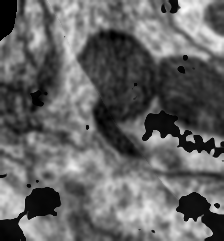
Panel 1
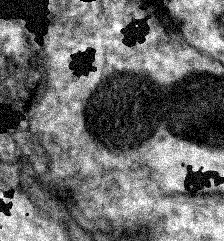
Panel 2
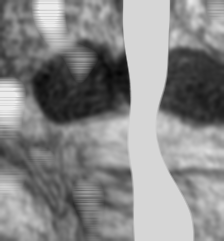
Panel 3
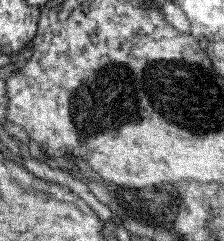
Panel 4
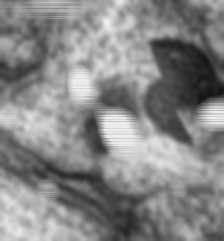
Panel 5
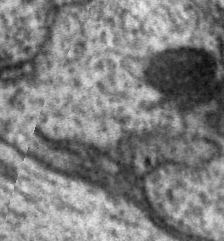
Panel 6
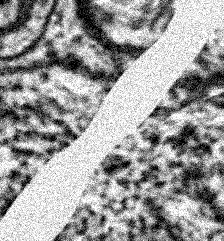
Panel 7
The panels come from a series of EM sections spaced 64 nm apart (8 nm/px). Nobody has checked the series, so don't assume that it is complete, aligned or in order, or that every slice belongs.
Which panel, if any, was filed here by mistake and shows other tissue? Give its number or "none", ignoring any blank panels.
7

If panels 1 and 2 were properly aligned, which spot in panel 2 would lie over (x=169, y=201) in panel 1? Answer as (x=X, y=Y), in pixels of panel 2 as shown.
(x=161, y=193)

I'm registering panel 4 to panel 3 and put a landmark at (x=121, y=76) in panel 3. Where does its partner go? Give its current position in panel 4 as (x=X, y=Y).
(x=147, y=81)

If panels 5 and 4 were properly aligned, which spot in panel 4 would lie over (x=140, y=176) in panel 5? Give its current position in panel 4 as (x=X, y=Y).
(x=134, y=166)

